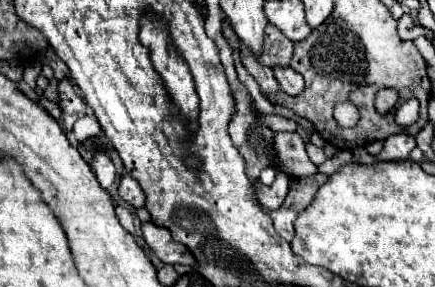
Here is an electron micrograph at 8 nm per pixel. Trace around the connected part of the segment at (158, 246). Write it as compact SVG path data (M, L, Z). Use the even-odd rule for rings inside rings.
M147 222L147 224L141 226L141 230L143 230L147 246L153 250L153 254L161 262L195 266L195 258L191 256L191 252L187 252L187 248L183 248L183 244L175 242L171 238L171 234L167 232L167 228L159 228L153 222Z

